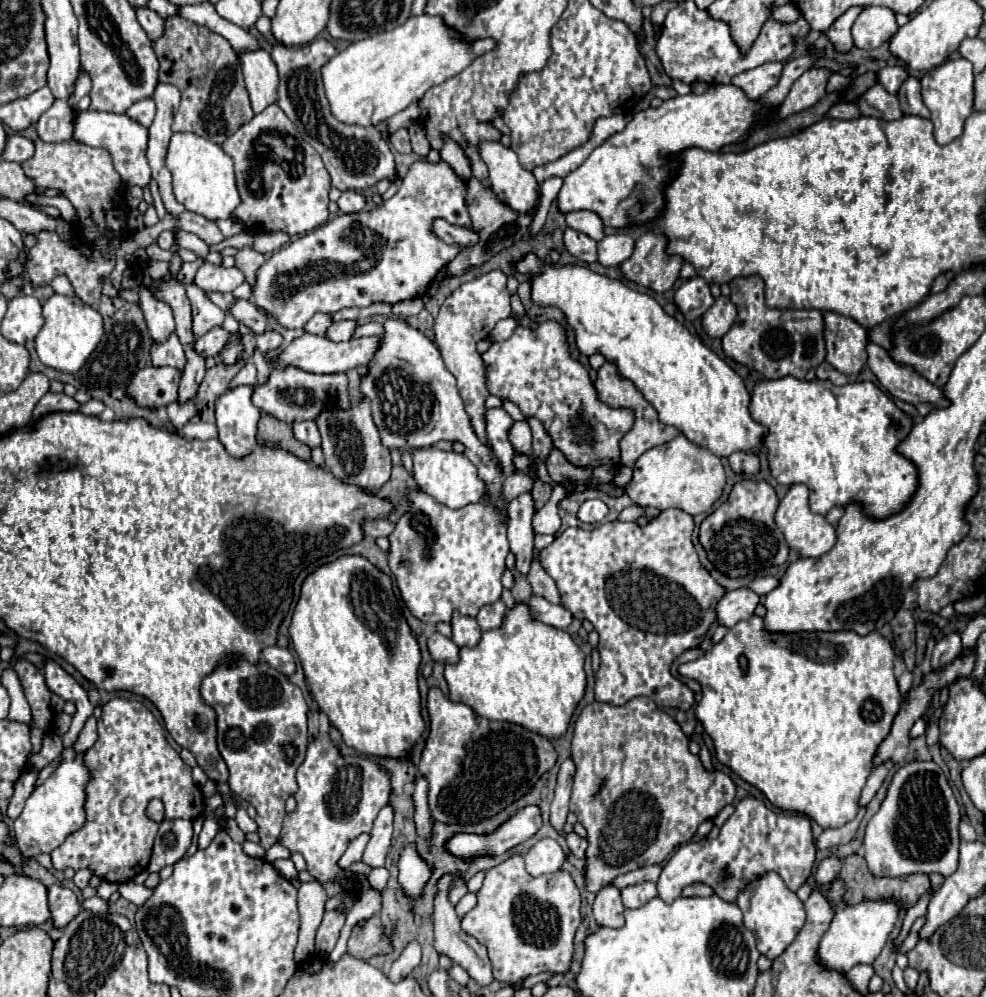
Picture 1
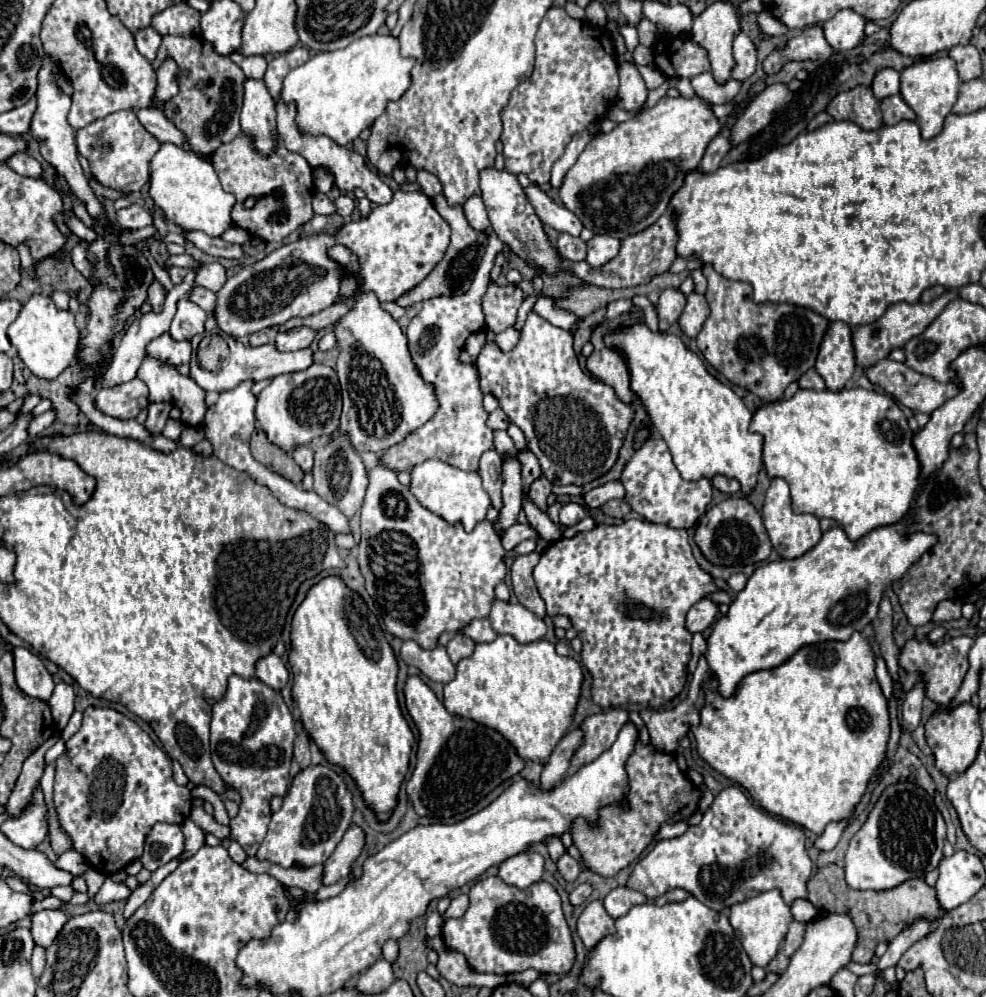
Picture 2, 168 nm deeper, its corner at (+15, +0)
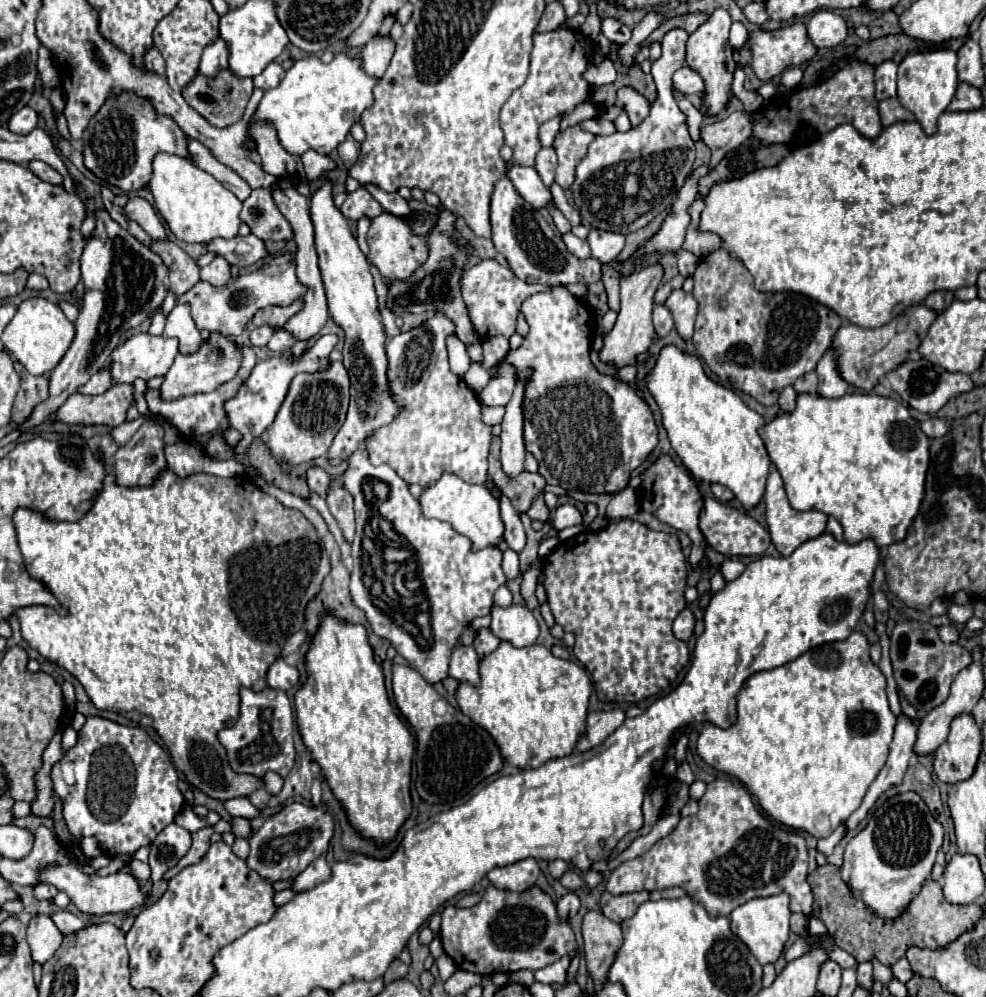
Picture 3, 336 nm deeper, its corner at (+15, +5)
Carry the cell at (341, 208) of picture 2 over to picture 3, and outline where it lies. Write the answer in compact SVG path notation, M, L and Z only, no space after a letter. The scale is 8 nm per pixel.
M357 188L355 192L351 192L349 196L347 196L347 200L343 202L343 206L341 206L341 212L349 218L349 220L353 220L353 222L357 222L357 220L361 220L361 218L375 218L377 214L381 214L383 212L383 208L379 206L379 202L365 190L365 188Z

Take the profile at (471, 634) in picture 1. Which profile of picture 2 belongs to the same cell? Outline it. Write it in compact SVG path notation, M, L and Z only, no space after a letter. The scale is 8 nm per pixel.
M457 633L457 635L447 643L447 653L449 653L451 661L457 663L459 659L469 657L469 655L473 653L473 647L475 647L473 639L469 639L469 637L463 635L463 633Z

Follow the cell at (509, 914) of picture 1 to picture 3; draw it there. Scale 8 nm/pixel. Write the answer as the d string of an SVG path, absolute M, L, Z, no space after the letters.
M489 886L477 906L449 910L449 914L441 914L441 942L461 970L481 976L521 968L535 972L557 962L565 954L575 956L577 942L571 926L559 922L553 900L537 886L521 894Z

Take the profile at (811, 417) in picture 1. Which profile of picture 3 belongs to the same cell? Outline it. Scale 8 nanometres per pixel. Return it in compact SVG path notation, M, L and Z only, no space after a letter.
M865 392L845 394L845 396L835 398L835 400L827 400L827 398L817 396L817 394L799 394L797 396L797 408L789 414L781 414L773 422L765 424L759 430L759 434L765 442L765 448L771 456L771 462L777 466L777 470L783 476L789 502L795 510L819 510L827 516L833 516L843 526L843 536L845 536L845 542L849 542L849 544L871 538L879 548L887 548L889 544L901 542L901 538L905 538L907 528L913 524L913 518L917 516L917 510L919 510L921 500L925 496L925 476L927 476L927 468L929 468L929 438L923 434L919 424L911 418L907 406L903 406L901 402L897 402L893 398L883 398L883 396L865 394Z

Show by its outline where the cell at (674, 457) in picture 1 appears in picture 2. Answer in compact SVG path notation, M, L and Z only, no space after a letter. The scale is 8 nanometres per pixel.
M659 433L651 435L651 439L625 463L621 471L621 483L625 487L625 501L635 513L643 515L647 521L683 529L691 527L705 513L713 495L713 487L707 477L697 481L681 479L677 467L671 461L669 447Z

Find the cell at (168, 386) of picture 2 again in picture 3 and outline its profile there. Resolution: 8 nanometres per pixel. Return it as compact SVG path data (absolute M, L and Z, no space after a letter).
M239 346L241 350L241 370L237 372L237 376L225 384L221 384L219 388L215 388L213 392L207 392L207 394L193 394L193 396L185 396L185 398L179 398L179 400L171 400L171 402L165 402L159 398L159 390L151 390L145 394L147 398L147 404L149 404L149 410L153 414L159 414L163 416L169 424L173 424L179 434L183 436L183 440L191 440L193 436L205 436L209 434L211 438L207 440L207 446L205 446L205 452L209 458L213 460L237 460L237 462L245 462L245 456L243 454L237 454L233 452L233 446L229 446L223 438L223 432L229 428L229 418L225 414L225 408L223 404L229 400L229 398L235 398L237 396L237 390L241 388L241 384L245 382L245 378L249 378L253 366L257 364L257 356L253 352L253 348L249 346Z

